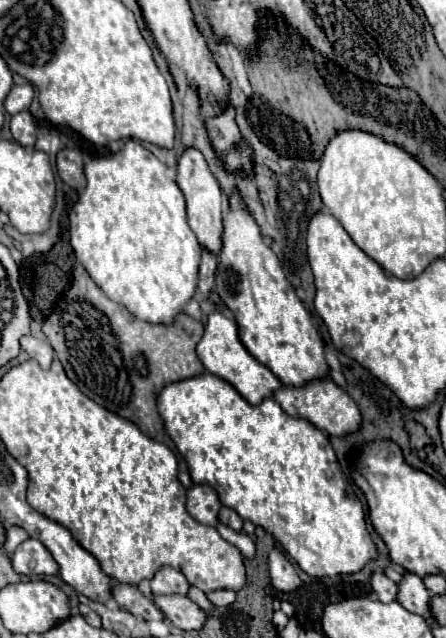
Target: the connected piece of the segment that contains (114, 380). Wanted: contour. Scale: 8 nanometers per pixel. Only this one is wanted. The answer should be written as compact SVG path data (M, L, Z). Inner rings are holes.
M77 263L73 271L73 285L63 295L63 307L55 307L43 323L51 347L65 367L67 377L95 403L135 423L147 437L163 431L163 419L157 411L157 397L161 389L177 379L197 377L205 371L197 357L197 343L203 337L203 323L181 313L171 327L151 327L113 303ZM67 309L67 323L65 323Z

